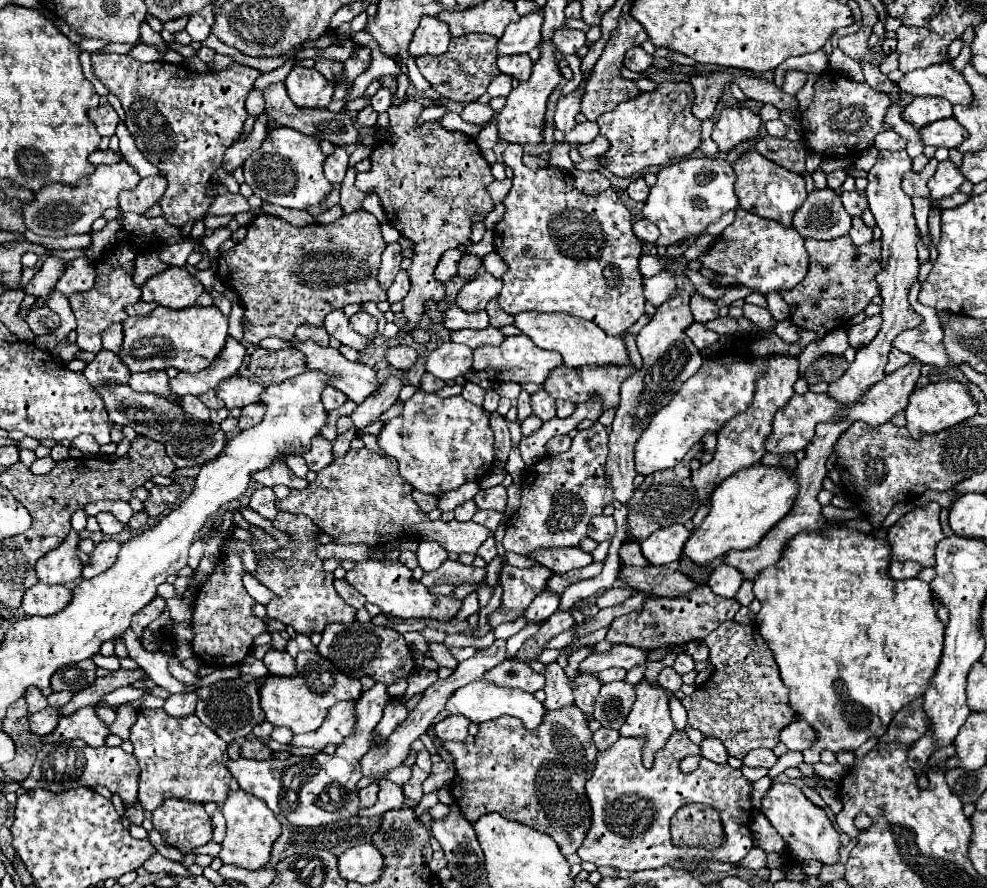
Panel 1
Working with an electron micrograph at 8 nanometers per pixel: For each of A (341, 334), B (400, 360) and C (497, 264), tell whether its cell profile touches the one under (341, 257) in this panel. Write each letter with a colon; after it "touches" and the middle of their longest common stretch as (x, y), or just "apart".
A: touches (329, 313)
B: apart
C: apart

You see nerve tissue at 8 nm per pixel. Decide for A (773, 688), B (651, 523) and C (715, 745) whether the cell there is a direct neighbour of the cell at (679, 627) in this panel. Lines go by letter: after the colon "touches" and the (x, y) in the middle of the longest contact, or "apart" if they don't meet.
A: touches (716, 628)
B: apart
C: apart

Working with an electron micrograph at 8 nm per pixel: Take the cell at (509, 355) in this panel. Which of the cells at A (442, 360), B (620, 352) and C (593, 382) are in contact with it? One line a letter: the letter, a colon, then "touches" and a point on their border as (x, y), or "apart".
A: touches (472, 359)
B: touches (543, 348)
C: touches (551, 371)

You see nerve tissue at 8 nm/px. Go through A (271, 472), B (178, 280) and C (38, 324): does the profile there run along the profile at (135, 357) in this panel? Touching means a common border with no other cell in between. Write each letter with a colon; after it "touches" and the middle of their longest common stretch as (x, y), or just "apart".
A: apart
B: touches (175, 308)
C: apart

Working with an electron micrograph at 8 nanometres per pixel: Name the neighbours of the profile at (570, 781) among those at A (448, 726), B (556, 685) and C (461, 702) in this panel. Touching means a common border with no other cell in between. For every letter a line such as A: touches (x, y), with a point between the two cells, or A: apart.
A: touches (452, 740)
B: touches (560, 708)
C: touches (517, 718)

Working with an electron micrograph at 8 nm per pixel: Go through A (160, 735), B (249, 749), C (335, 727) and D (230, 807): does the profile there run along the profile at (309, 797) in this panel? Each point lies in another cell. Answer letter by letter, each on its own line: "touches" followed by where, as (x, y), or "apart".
A: touches (226, 769)
B: touches (255, 758)
C: touches (356, 727)
D: touches (260, 799)

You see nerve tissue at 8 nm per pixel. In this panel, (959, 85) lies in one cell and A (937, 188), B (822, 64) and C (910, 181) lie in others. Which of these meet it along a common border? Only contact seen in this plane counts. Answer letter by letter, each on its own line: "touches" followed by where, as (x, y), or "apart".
A: apart
B: apart
C: apart

